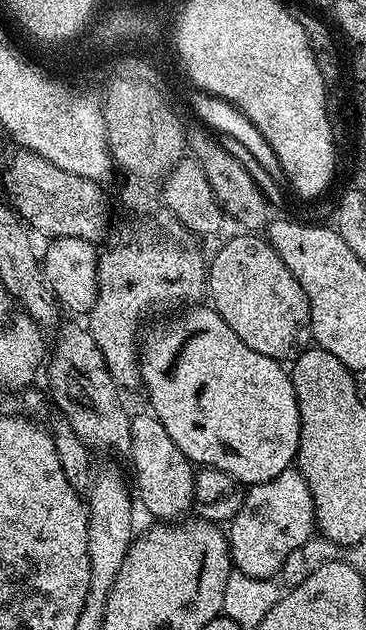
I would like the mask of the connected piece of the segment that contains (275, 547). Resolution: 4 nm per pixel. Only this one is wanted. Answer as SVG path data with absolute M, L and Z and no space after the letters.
M289 467L286 471L282 471L282 475L274 475L274 479L270 479L266 483L258 483L257 485L251 486L244 494L244 502L242 507L238 511L238 515L233 517L230 524L226 529L226 536L228 538L228 549L232 552L232 563L235 569L235 572L242 573L248 577L253 577L256 580L269 580L275 578L275 573L283 567L284 564L288 561L288 556L291 553L296 553L308 540L311 539L312 533L314 537L314 530L316 529L316 512L314 511L314 499L310 495L310 487L306 483L306 479L300 470L295 467Z

